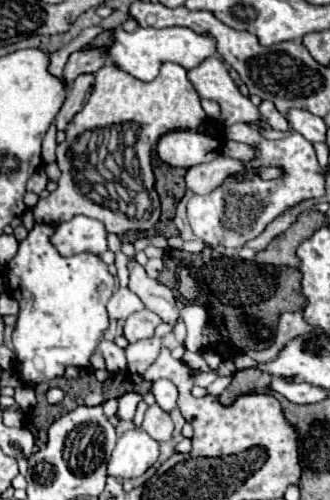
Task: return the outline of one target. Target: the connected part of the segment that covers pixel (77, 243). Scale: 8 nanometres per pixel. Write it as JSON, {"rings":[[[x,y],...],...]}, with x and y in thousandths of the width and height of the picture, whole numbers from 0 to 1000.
{"rings":[[[227,432],[209,444],[167,452],[155,484],[185,512],[221,512],[239,504],[312,508],[324,500],[324,464],[300,440]]]}

